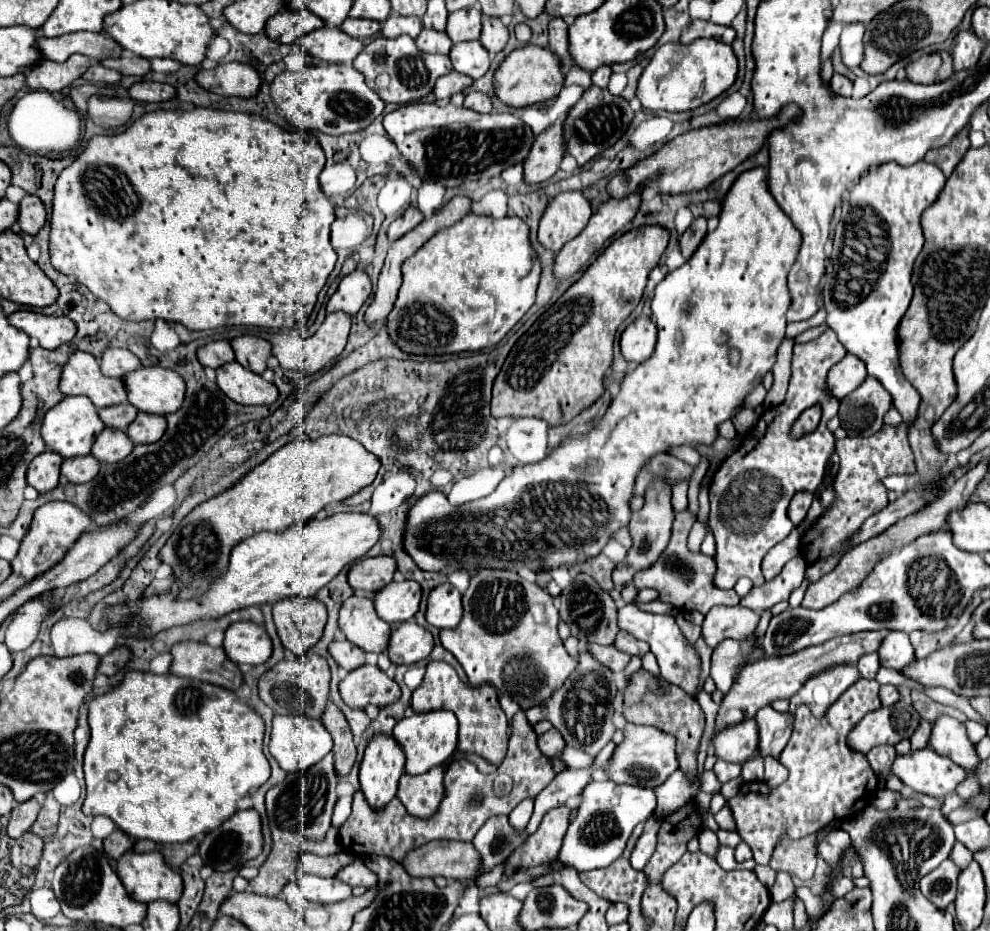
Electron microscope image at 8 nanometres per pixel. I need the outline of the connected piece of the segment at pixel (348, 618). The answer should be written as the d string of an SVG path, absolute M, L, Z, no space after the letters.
M352 595L340 607L338 627L350 643L364 651L382 653L388 647L390 625L378 617L374 601L368 597Z

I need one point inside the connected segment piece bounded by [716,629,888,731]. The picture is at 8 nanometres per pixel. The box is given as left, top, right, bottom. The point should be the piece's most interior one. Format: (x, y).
(758, 685)

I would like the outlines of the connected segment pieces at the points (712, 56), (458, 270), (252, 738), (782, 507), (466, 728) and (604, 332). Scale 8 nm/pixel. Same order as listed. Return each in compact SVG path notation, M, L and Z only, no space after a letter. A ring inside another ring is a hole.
M698 39L690 45L682 43L666 43L658 47L650 63L644 67L636 97L640 99L644 109L650 111L690 111L696 109L720 93L724 93L736 79L738 63L730 45L714 41L714 39Z
M468 213L462 221L438 231L402 265L402 287L398 299L386 317L390 339L406 353L440 357L460 351L494 348L506 333L532 307L540 273L532 273L536 259L530 247L528 227L518 217L494 219Z
M132 671L124 677L124 681L116 689L96 697L90 703L90 707L88 707L88 725L90 725L92 737L90 737L90 743L88 743L86 753L84 753L86 799L82 803L82 813L88 815L88 817L106 815L118 825L118 829L122 829L124 833L128 833L134 839L150 839L150 841L156 841L156 843L186 843L186 841L194 839L200 833L206 835L212 829L218 829L218 825L222 825L224 821L228 821L238 811L236 803L244 795L254 793L270 777L270 765L268 765L268 759L262 753L264 721L260 719L260 715L250 705L240 703L238 697L232 691L226 691L226 689L210 685L210 683L174 677L172 673L152 675L152 673Z
M826 329L818 339L794 345L792 377L786 399L770 407L750 431L748 439L738 447L714 473L710 483L710 515L712 533L716 537L716 575L714 585L718 589L730 589L740 577L750 577L754 585L762 585L760 563L764 555L782 541L792 529L792 521L786 517L792 495L800 489L816 491L822 483L826 463L834 449L834 435L826 423L838 413L840 401L824 393L826 373L847 353L832 329ZM812 405L822 407L822 421L804 439L788 439L788 427L794 419Z
M430 661L426 667L426 675L422 685L412 693L412 709L414 713L426 713L436 709L448 709L456 713L460 721L460 737L458 751L464 755L476 753L488 763L500 767L508 753L508 719L498 705L498 693L490 685L482 685L480 689L468 689L454 667L442 661Z
M642 225L612 241L584 275L516 341L494 381L492 417L540 417L550 425L564 425L604 395L606 371L612 365L612 345L620 323L642 299L648 273L658 265L670 231L662 225Z

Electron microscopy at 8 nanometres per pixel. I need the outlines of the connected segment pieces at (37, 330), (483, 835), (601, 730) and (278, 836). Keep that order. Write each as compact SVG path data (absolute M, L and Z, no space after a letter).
M14 311L8 321L30 337L36 337L46 349L58 349L76 335L76 323L66 315L48 317L34 311Z
M490 817L472 839L472 845L482 857L480 875L492 871L498 863L508 859L524 839L526 835L514 835L508 817Z
M586 651L578 655L578 669L564 681L562 689L554 693L554 697L546 705L536 705L526 711L526 717L530 723L538 723L542 719L548 719L564 737L566 745L582 749L584 753L598 753L614 735L616 727L612 725L612 709L606 711L606 707L612 707L612 699L618 691L616 685L608 683L612 673L604 665L598 665Z
M328 753L322 761L312 765L308 771L302 773L288 773L286 779L272 787L266 793L266 811L272 831L272 851L260 873L250 881L250 889L258 895L278 897L282 887L288 883L288 877L300 867L300 853L302 841L306 839L322 839L332 821L332 809L338 801L336 795L338 773L334 769L334 753Z

